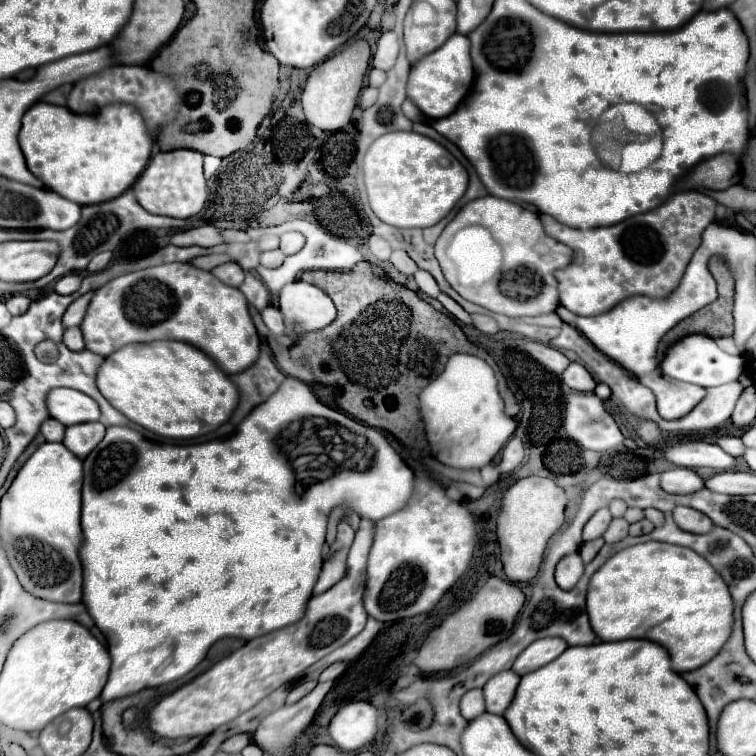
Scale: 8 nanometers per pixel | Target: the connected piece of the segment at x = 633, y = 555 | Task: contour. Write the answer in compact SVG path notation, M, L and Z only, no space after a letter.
M645 542L613 554L589 580L587 614L595 634L601 640L647 638L661 644L671 658L675 672L689 672L707 664L727 642L733 622L733 600L723 578L697 552L661 542Z

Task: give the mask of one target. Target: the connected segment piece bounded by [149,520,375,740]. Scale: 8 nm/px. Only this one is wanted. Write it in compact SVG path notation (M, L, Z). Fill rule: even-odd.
M361 520L361 528L357 530L347 556L347 574L327 592L311 596L311 600L307 602L307 612L299 622L283 630L269 632L267 636L253 638L243 648L225 656L195 680L165 696L149 712L149 728L155 734L173 740L209 736L215 728L251 710L273 690L291 682L293 678L303 674L311 664L315 664L317 660L343 646L353 636L357 636L367 622L367 612L363 608L363 590L367 556L373 542L373 526L375 524L371 520Z

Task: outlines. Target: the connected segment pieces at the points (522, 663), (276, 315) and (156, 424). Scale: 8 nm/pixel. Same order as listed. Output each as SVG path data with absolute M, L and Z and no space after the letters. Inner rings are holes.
M541 638L529 644L515 660L513 670L523 676L527 672L533 672L535 668L541 668L543 664L549 664L555 660L555 656L561 656L561 652L567 648L567 642L563 638Z
M268 305L267 308L261 312L261 315L266 317L262 319L270 331L284 335L284 332L281 329L283 328L283 316L279 308L275 308L273 305Z
M185 342L129 344L105 358L97 370L99 392L131 422L167 438L199 438L219 428L239 400L235 384L207 354Z

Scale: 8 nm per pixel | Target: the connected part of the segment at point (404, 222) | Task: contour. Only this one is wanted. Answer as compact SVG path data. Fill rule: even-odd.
M417 132L379 136L363 158L369 206L375 216L395 228L429 228L443 220L467 190L467 170L449 150Z

